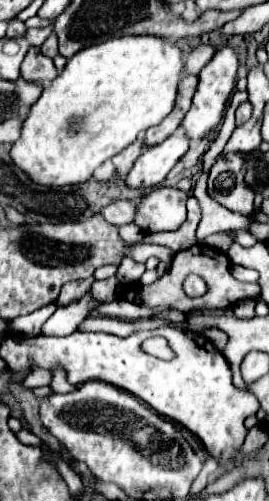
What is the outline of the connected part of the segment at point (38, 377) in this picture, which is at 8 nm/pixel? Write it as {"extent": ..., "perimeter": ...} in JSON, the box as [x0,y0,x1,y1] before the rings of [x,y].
{"extent":[24,369,52,389],"perimeter":[[[36,369],[36,371],[32,371],[32,373],[24,379],[24,388],[30,389],[49,386],[50,381],[52,381],[52,373],[50,373],[50,371],[40,371],[40,369]]]}

